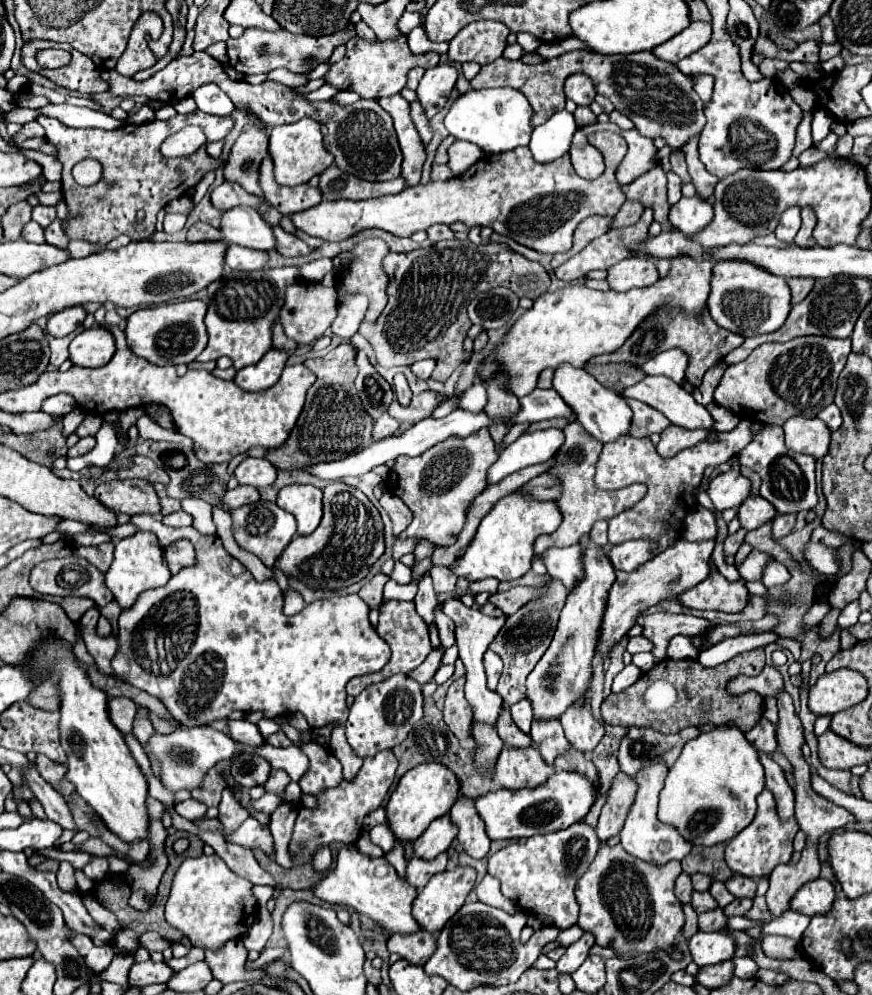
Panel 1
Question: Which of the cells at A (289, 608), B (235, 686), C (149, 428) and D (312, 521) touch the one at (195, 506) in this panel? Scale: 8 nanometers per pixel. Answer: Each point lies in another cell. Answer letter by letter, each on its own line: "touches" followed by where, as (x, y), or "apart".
A: apart
B: touches (202, 532)
C: apart
D: apart

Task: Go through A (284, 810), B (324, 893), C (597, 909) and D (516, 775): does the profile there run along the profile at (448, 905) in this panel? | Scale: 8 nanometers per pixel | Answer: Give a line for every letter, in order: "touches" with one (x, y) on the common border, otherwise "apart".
A: apart
B: touches (413, 915)
C: apart
D: apart

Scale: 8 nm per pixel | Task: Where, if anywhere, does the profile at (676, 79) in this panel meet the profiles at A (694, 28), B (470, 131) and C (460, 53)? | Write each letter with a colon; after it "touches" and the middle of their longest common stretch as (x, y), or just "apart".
A: touches (661, 59)
B: touches (514, 89)
C: touches (491, 61)

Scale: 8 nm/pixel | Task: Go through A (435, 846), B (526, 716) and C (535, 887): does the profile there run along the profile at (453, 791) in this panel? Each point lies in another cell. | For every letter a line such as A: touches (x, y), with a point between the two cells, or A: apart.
A: touches (429, 823)
B: apart
C: apart

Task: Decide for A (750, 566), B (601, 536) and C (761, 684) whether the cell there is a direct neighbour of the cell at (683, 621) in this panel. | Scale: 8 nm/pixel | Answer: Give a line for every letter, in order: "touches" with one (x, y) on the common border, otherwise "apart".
A: apart
B: apart
C: apart

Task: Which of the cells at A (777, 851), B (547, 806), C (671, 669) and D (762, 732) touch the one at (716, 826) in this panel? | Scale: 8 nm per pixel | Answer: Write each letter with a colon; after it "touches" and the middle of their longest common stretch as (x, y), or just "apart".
A: touches (753, 817)
B: apart
C: touches (739, 727)
D: touches (751, 741)

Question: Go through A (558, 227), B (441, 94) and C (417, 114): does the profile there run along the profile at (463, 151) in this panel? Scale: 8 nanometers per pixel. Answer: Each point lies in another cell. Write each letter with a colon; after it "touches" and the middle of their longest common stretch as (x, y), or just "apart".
A: touches (470, 166)
B: apart
C: apart

